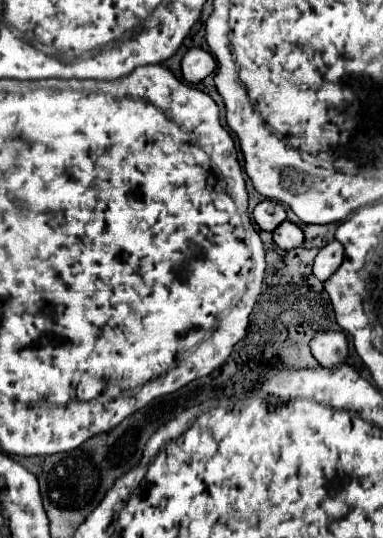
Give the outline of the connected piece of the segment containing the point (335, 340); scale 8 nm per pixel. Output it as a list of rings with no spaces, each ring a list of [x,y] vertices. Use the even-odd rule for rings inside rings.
[[[325,331],[317,333],[311,341],[311,353],[319,361],[321,367],[333,369],[339,363],[345,363],[349,357],[347,337],[341,331]]]

